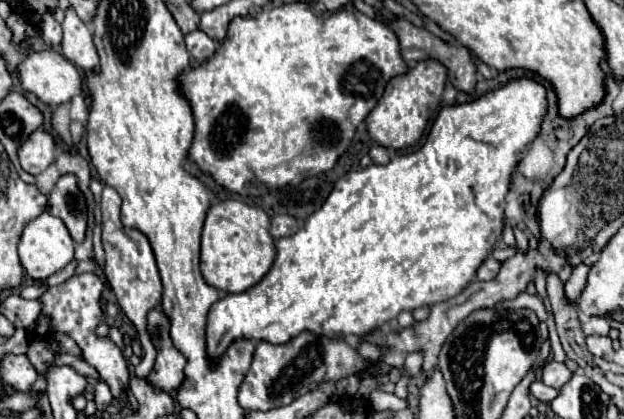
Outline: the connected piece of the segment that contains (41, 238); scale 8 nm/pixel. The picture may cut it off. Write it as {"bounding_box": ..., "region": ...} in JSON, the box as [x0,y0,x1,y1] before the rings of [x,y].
{"bounding_box":[19,211,75,281],"region":[[[43,211],[39,217],[35,217],[35,221],[29,221],[23,227],[23,235],[19,241],[19,259],[25,273],[35,281],[45,281],[49,275],[63,269],[73,259],[73,251],[75,243],[67,233],[67,227],[63,225],[63,221],[59,221],[59,217],[53,217],[49,211]]]}

